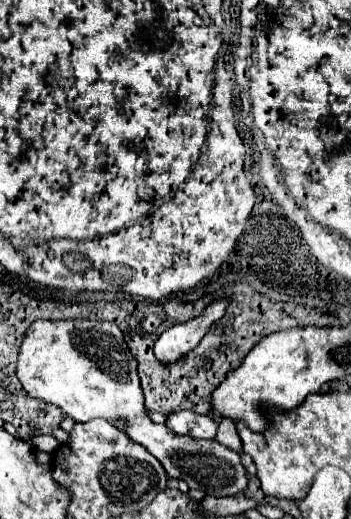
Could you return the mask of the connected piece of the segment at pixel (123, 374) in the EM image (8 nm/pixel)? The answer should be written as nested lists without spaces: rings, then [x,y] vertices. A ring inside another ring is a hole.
[[[36,320],[22,338],[18,352],[16,376],[30,398],[58,406],[68,418],[76,422],[88,422],[94,418],[104,418],[122,430],[130,440],[144,446],[158,462],[164,466],[170,478],[182,478],[192,490],[204,490],[212,496],[234,496],[242,492],[248,484],[246,468],[240,464],[240,456],[218,444],[216,440],[198,440],[192,436],[180,436],[166,428],[166,424],[154,424],[144,408],[144,392],[140,386],[136,358],[132,356],[122,330],[114,322],[106,320]]]

